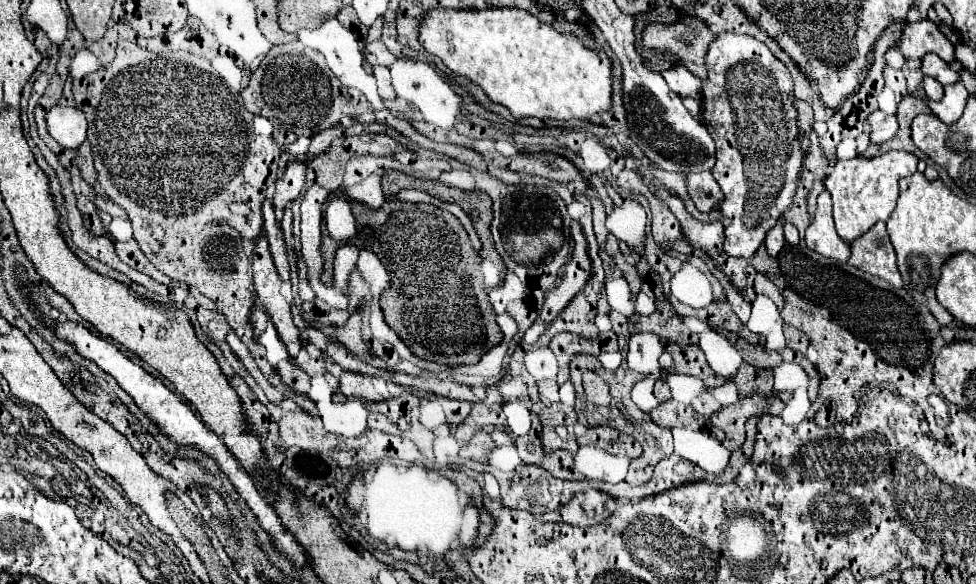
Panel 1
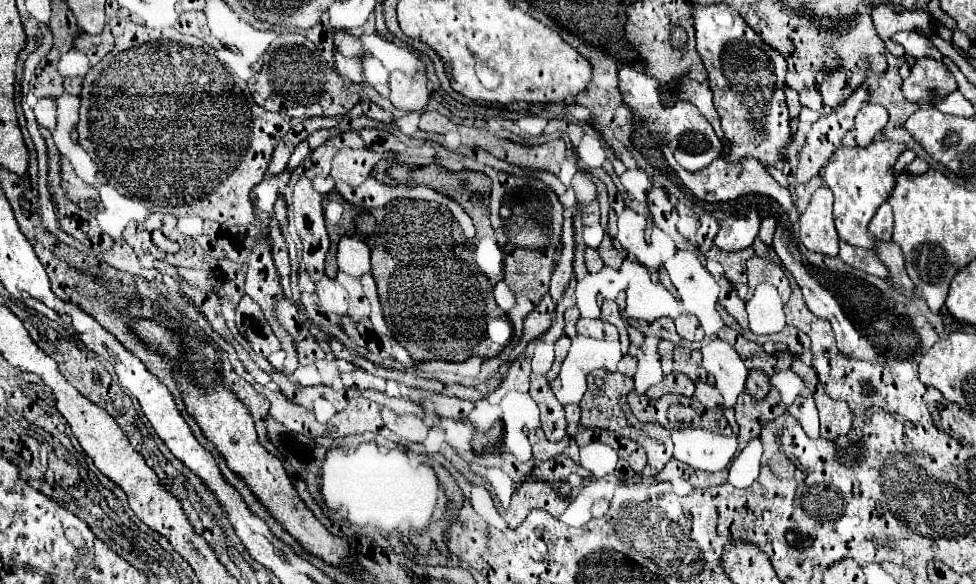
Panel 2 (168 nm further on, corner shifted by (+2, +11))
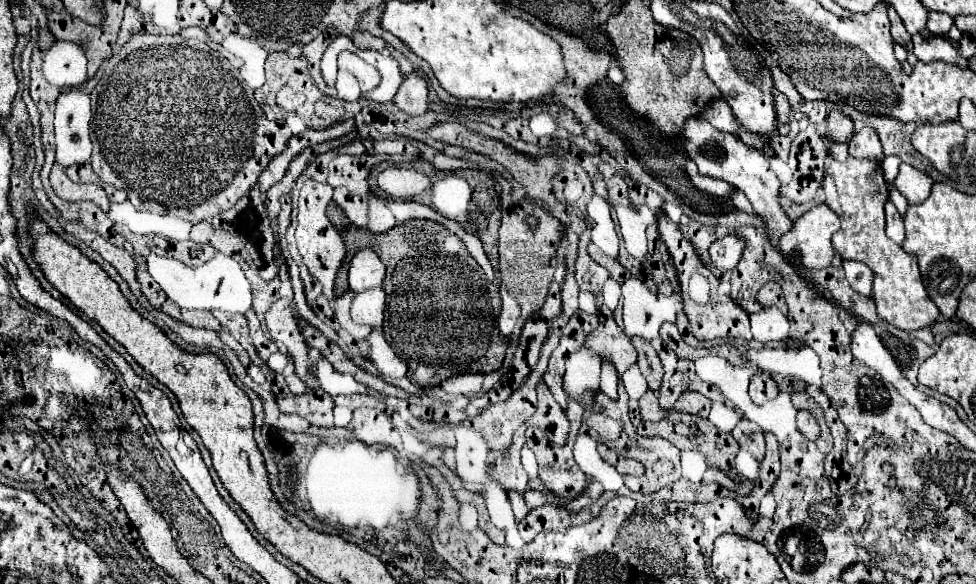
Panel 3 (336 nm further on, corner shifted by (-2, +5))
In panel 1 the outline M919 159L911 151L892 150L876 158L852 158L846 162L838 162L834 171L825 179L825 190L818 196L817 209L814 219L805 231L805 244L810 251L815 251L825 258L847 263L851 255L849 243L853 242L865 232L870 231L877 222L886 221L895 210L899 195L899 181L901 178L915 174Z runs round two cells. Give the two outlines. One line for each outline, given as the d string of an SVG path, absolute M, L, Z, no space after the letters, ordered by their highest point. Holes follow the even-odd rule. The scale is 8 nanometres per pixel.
M892 150L876 158L852 158L838 162L834 171L825 179L833 203L833 220L837 234L851 243L877 222L886 221L895 210L901 178L915 174L919 159L911 151Z
M824 190L817 202L814 219L805 231L806 247L825 258L847 263L851 249L849 243L844 242L836 232L829 190Z

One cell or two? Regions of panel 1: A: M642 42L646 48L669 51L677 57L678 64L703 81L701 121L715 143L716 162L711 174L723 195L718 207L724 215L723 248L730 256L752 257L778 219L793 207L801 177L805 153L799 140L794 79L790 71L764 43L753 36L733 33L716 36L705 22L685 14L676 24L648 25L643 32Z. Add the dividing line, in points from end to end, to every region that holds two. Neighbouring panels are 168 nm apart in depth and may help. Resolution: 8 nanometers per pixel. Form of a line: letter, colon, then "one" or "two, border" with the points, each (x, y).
A: two, border (716, 36), (705, 52), (706, 78), (702, 80)

